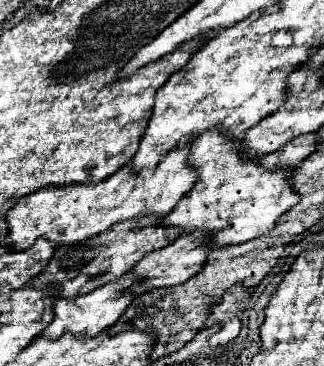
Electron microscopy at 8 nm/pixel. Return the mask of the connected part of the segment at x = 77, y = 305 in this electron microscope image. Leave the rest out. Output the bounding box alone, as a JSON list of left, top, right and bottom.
[42,276,136,340]

